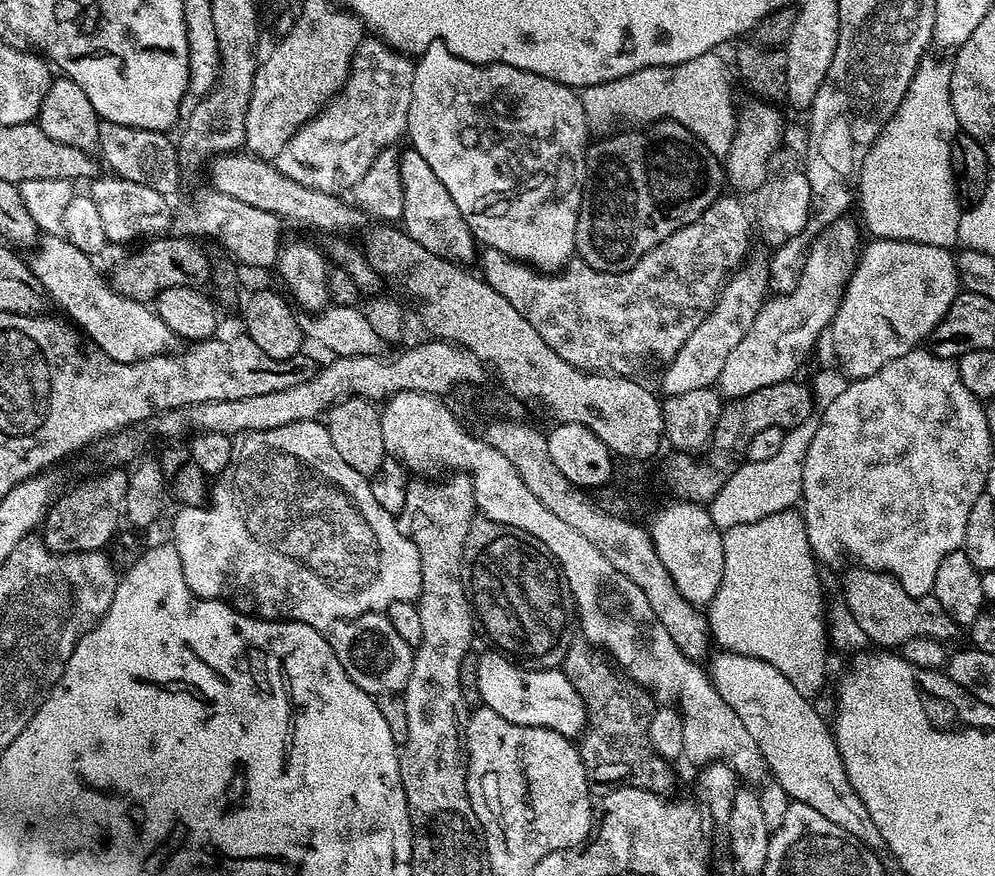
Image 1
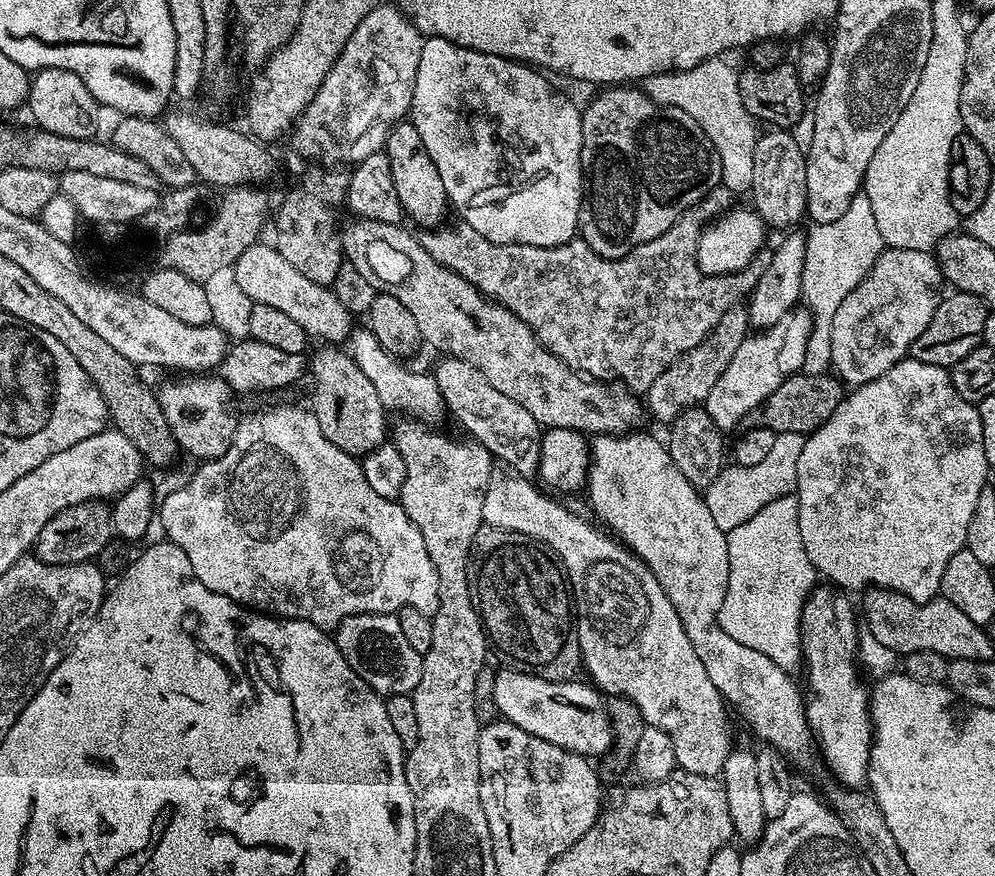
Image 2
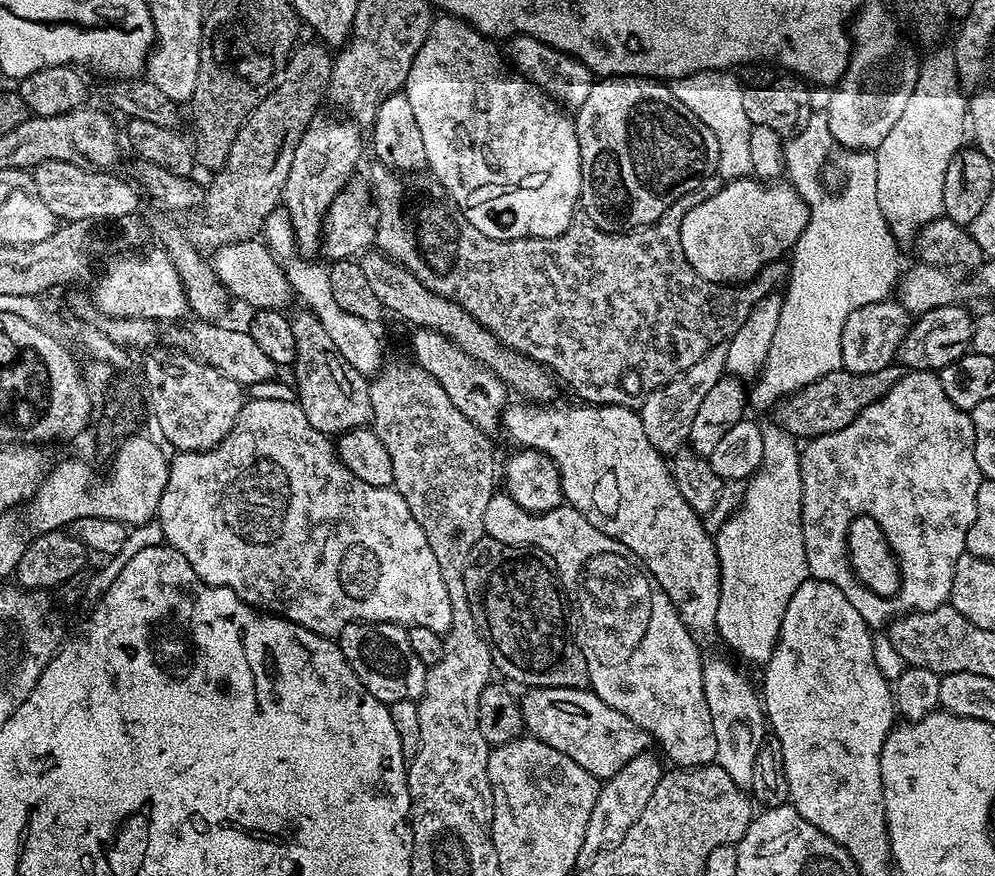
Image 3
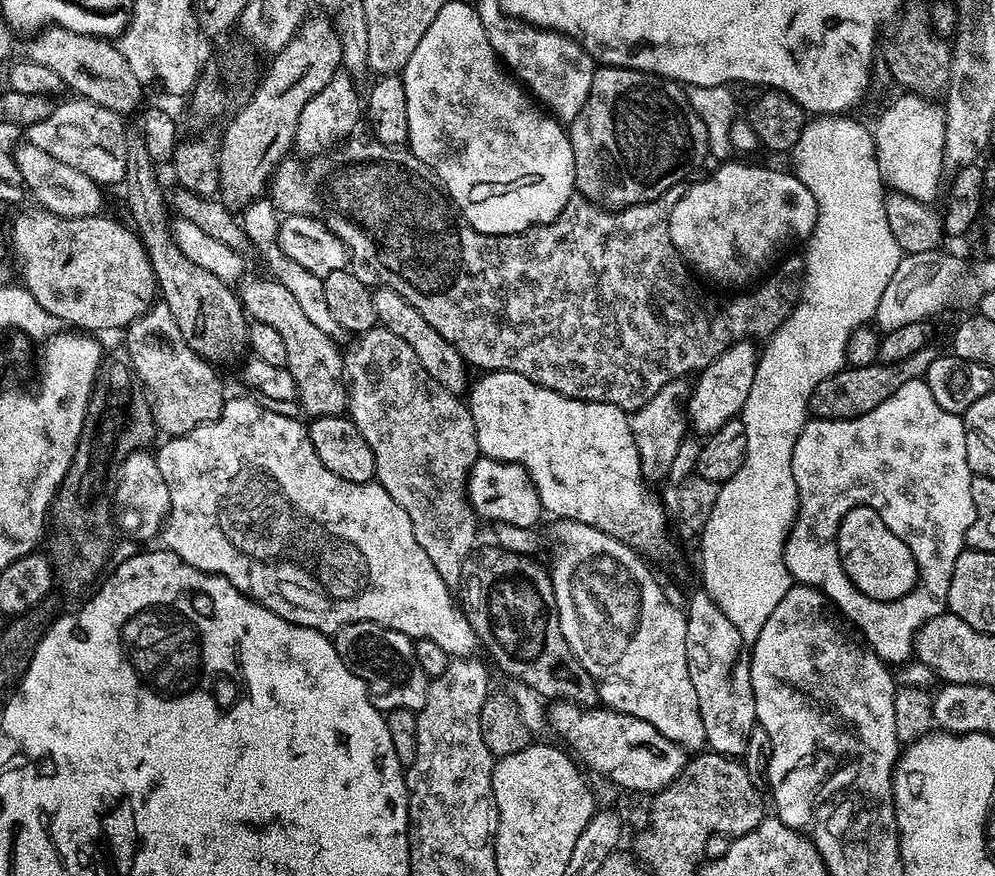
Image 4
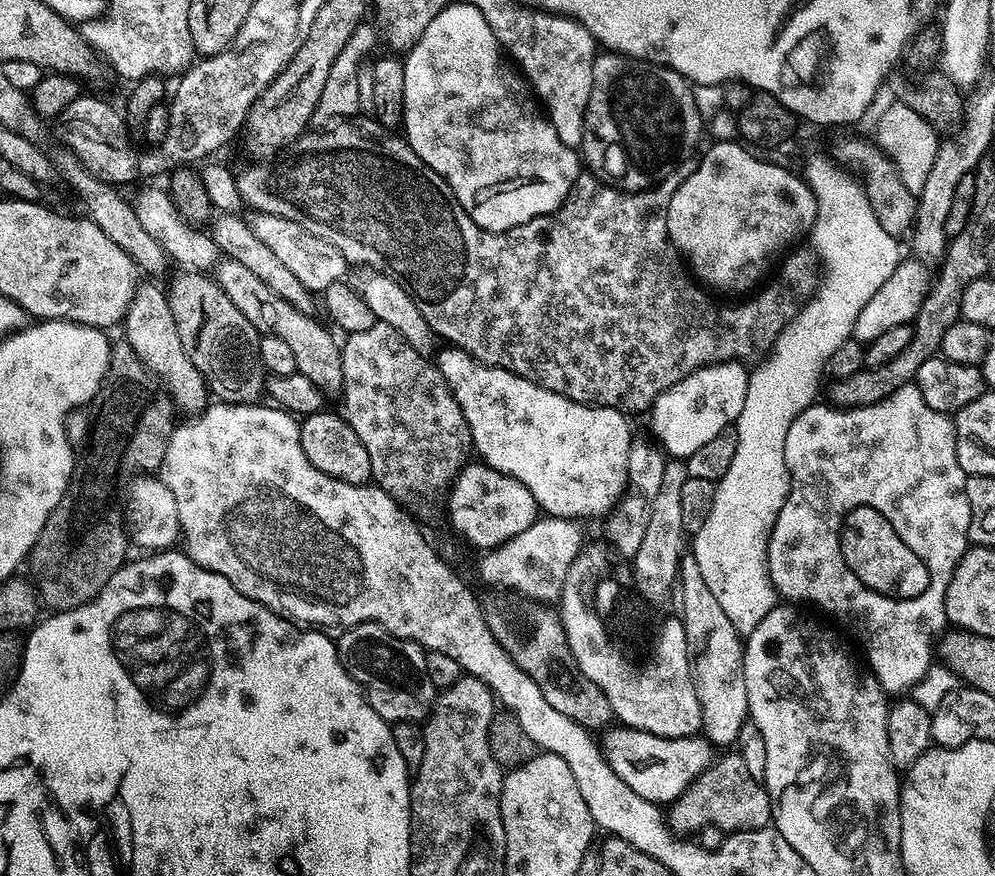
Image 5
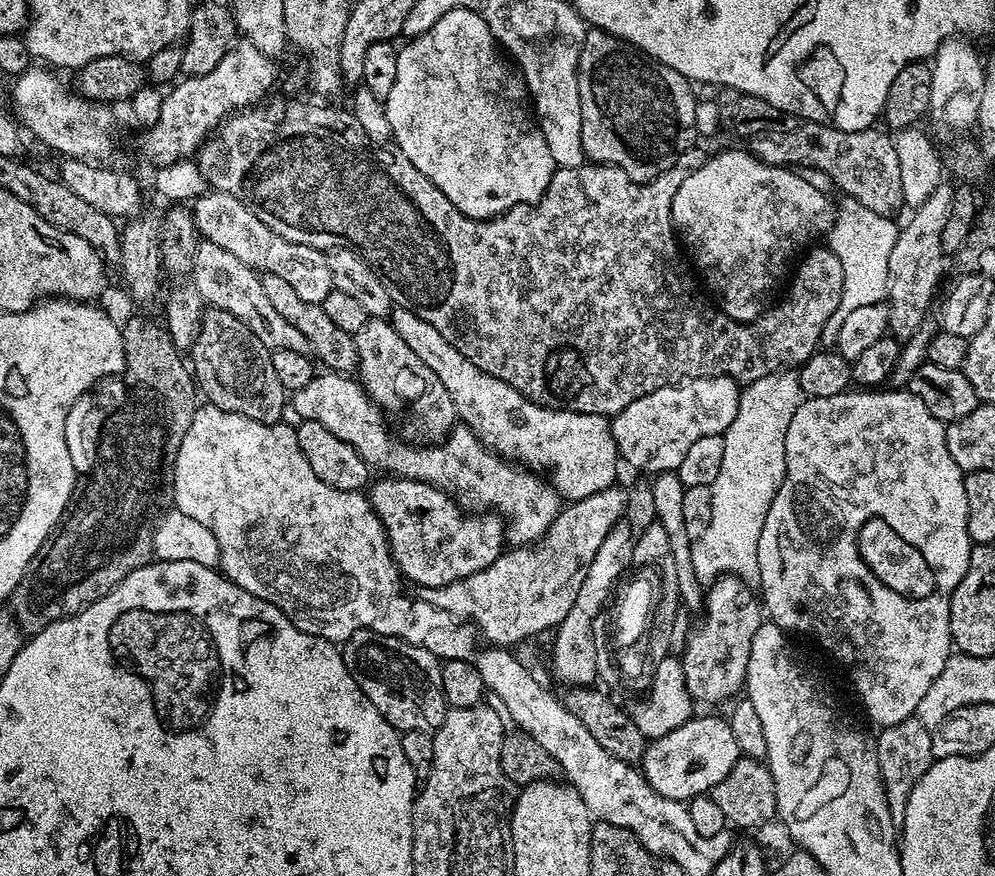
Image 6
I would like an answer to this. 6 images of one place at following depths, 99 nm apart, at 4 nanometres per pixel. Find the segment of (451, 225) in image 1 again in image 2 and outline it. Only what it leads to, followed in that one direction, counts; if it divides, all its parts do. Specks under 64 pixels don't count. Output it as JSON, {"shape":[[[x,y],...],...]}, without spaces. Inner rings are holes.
{"shape":[[[411,119],[401,120],[388,131],[382,151],[389,158],[393,184],[402,212],[426,230],[439,227],[445,221],[443,218],[450,206],[448,195],[442,178],[439,177],[438,168],[434,160],[426,154],[426,145]]]}

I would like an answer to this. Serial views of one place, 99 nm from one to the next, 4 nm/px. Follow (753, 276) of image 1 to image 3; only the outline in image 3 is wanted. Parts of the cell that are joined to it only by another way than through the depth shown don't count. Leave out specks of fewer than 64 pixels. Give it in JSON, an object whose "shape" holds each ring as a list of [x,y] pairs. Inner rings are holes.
{"shape":[[[724,344],[714,346],[701,360],[694,362],[694,366],[690,366],[644,399],[638,411],[642,430],[646,430],[646,438],[650,438],[650,446],[654,446],[662,454],[673,454],[685,447],[698,406],[705,400],[710,388],[726,376],[726,354]]]}

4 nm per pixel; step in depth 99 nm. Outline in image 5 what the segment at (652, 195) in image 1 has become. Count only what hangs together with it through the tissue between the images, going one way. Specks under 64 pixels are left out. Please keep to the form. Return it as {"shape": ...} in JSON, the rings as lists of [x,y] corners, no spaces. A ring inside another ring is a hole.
{"shape":[[[600,54],[592,61],[592,89],[590,90],[590,98],[588,99],[588,108],[584,112],[585,134],[582,153],[584,152],[584,160],[588,163],[587,171],[595,176],[597,180],[611,184],[613,188],[619,188],[626,192],[642,192],[653,187],[657,183],[656,179],[683,152],[688,152],[695,146],[696,139],[700,136],[700,123],[702,123],[702,117],[696,108],[696,100],[692,96],[692,88],[689,81],[685,80],[683,76],[678,75],[672,68],[658,64],[649,64],[647,62],[637,62],[619,54]]]}

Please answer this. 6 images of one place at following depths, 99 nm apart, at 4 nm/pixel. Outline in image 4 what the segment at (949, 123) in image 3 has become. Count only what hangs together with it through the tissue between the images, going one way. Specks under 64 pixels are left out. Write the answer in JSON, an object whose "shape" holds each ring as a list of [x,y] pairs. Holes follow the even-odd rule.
{"shape":[[[900,94],[896,101],[877,118],[874,123],[876,137],[876,161],[880,167],[880,174],[885,185],[891,191],[901,192],[915,200],[932,202],[936,195],[942,192],[940,175],[946,172],[944,166],[944,143],[946,142],[946,126],[944,125],[944,109],[939,103],[933,102],[929,97],[915,94]]]}

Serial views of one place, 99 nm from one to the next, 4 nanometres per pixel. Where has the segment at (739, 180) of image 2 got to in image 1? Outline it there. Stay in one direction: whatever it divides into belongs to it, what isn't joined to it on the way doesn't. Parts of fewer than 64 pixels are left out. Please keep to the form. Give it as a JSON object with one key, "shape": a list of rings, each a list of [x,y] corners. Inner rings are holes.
{"shape":[[[707,52],[698,58],[690,58],[690,62],[682,62],[674,66],[654,66],[646,70],[638,70],[634,74],[626,74],[617,80],[591,84],[588,88],[579,89],[582,110],[588,119],[589,129],[596,134],[604,134],[615,129],[621,120],[624,126],[651,126],[657,120],[673,120],[686,130],[690,130],[703,142],[706,150],[718,157],[725,157],[736,137],[736,121],[738,107],[732,101],[732,84],[728,81],[728,72],[724,69],[724,60],[716,52]]]}

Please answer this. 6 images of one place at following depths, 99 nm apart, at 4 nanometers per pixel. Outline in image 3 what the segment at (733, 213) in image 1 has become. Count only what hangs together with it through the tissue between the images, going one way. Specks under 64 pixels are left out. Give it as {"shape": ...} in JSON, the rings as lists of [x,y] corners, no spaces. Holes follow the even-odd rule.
{"shape":[[[388,170],[377,171],[374,178],[380,182],[380,196],[384,196],[384,228],[375,228],[375,247],[404,267],[407,272],[417,276],[430,291],[437,292],[438,295],[445,296],[448,300],[465,308],[479,324],[493,332],[504,347],[521,352],[534,362],[543,364],[561,385],[568,384],[569,390],[574,395],[581,396],[584,399],[581,401],[592,406],[621,404],[624,408],[639,409],[650,393],[658,390],[666,382],[670,382],[678,374],[685,372],[690,366],[694,366],[694,362],[701,360],[714,346],[729,341],[735,331],[746,321],[752,308],[759,303],[760,292],[764,292],[764,288],[768,288],[768,284],[772,284],[772,280],[776,280],[776,276],[787,281],[790,271],[789,265],[783,259],[778,259],[774,263],[766,265],[760,271],[760,275],[747,284],[725,286],[703,280],[692,269],[690,262],[686,262],[686,254],[682,254],[682,234],[680,233],[682,218],[686,218],[686,214],[698,202],[695,195],[678,198],[668,207],[666,214],[662,214],[662,218],[658,218],[652,224],[647,224],[645,228],[635,228],[632,232],[603,232],[598,230],[598,226],[594,226],[594,222],[590,222],[586,218],[576,218],[573,219],[571,226],[566,231],[554,238],[523,236],[517,240],[499,240],[490,238],[486,234],[482,234],[482,230],[470,226],[470,222],[462,214],[462,210],[454,202],[454,198],[450,198],[448,191],[431,174],[416,174],[411,178],[404,178],[401,184],[392,184],[392,180],[388,180]]]}

